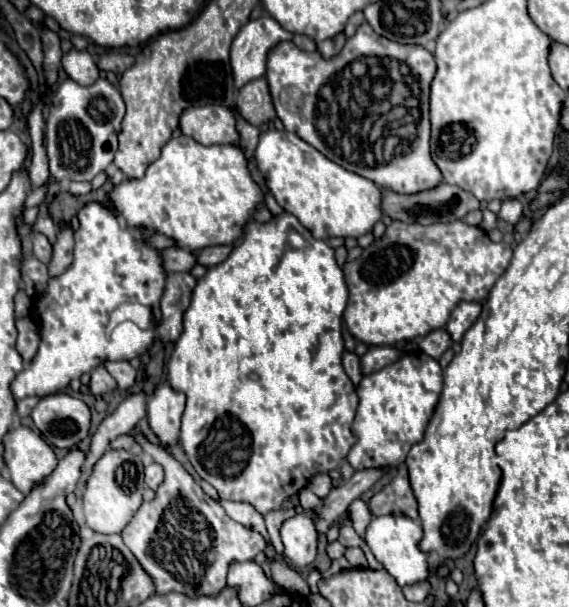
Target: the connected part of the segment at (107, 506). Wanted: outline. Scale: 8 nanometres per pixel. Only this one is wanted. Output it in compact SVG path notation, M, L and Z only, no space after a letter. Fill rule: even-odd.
M116 448L108 450L96 462L94 472L86 484L84 498L82 498L88 526L100 534L120 534L124 526L134 518L136 510L140 508L144 488L146 484L144 484L144 472L142 472L140 458L126 450L116 450ZM120 484L124 484L124 488Z

